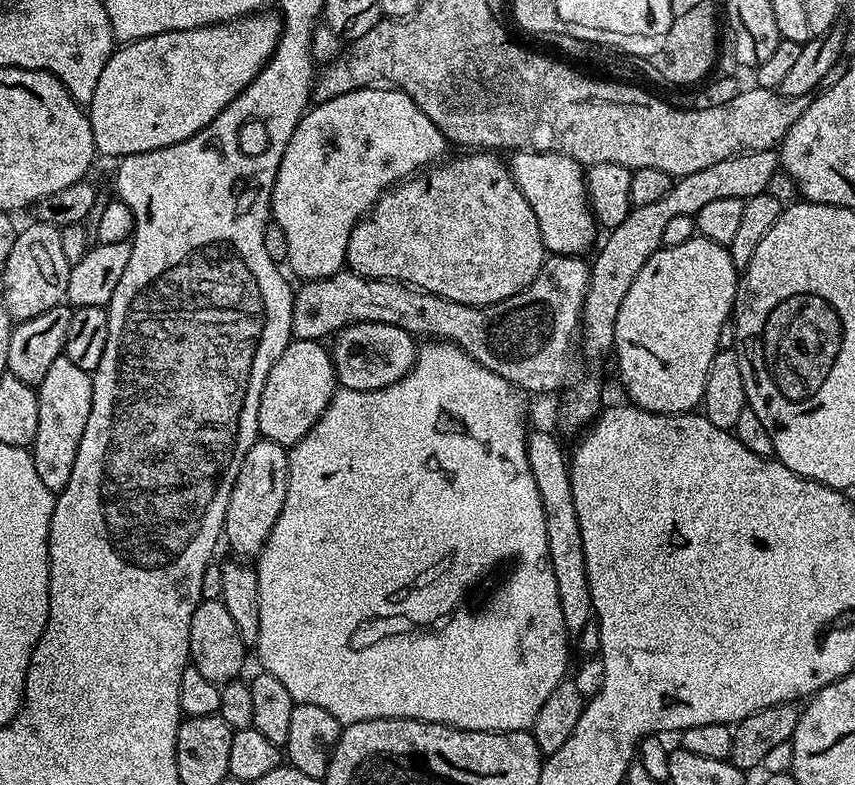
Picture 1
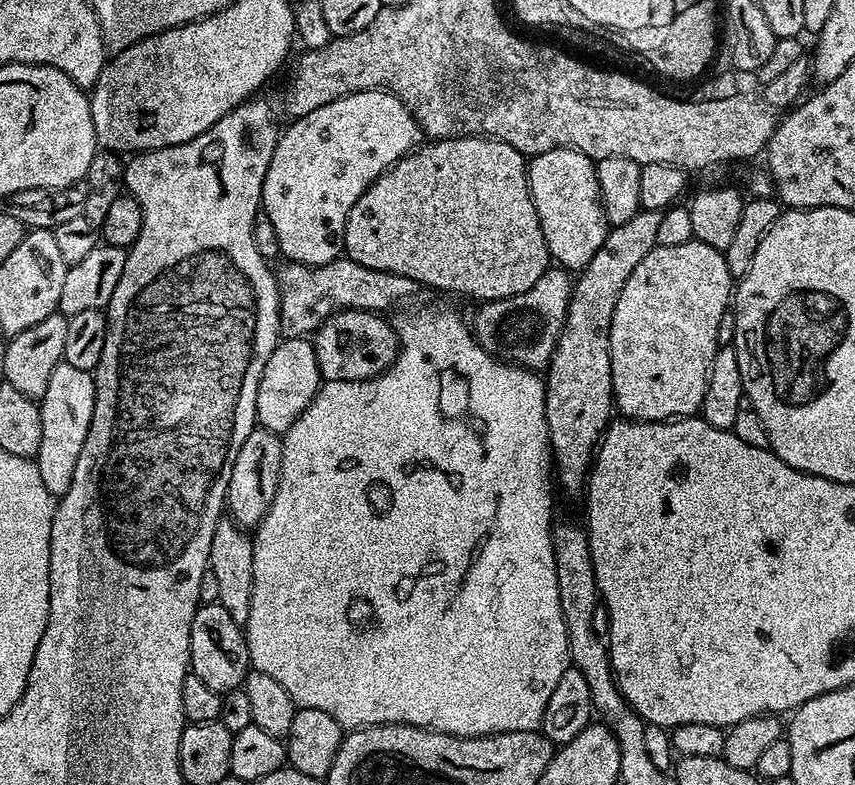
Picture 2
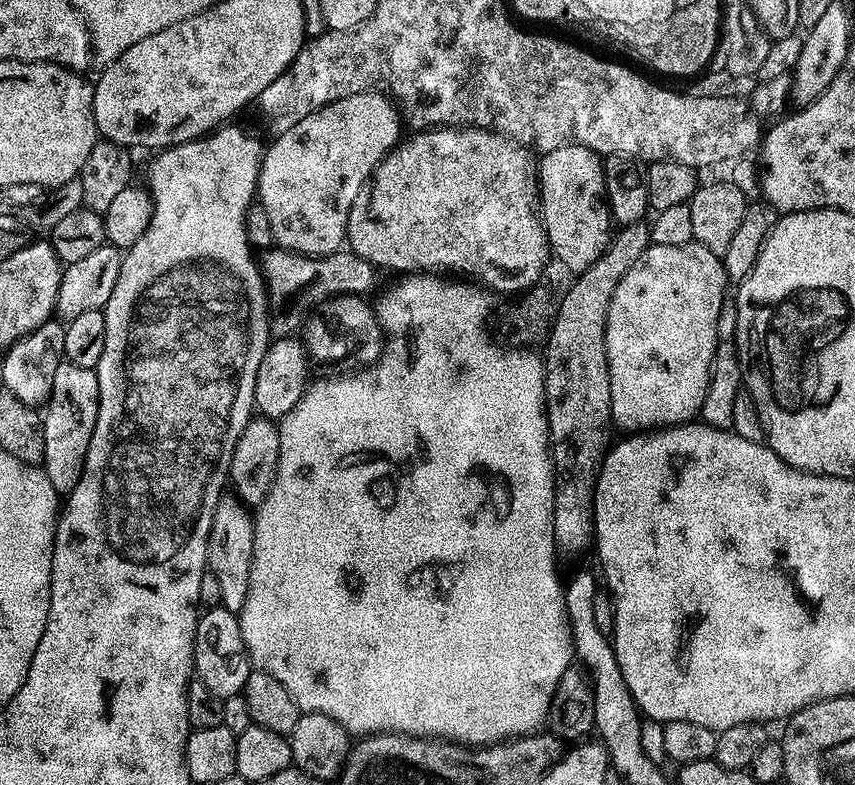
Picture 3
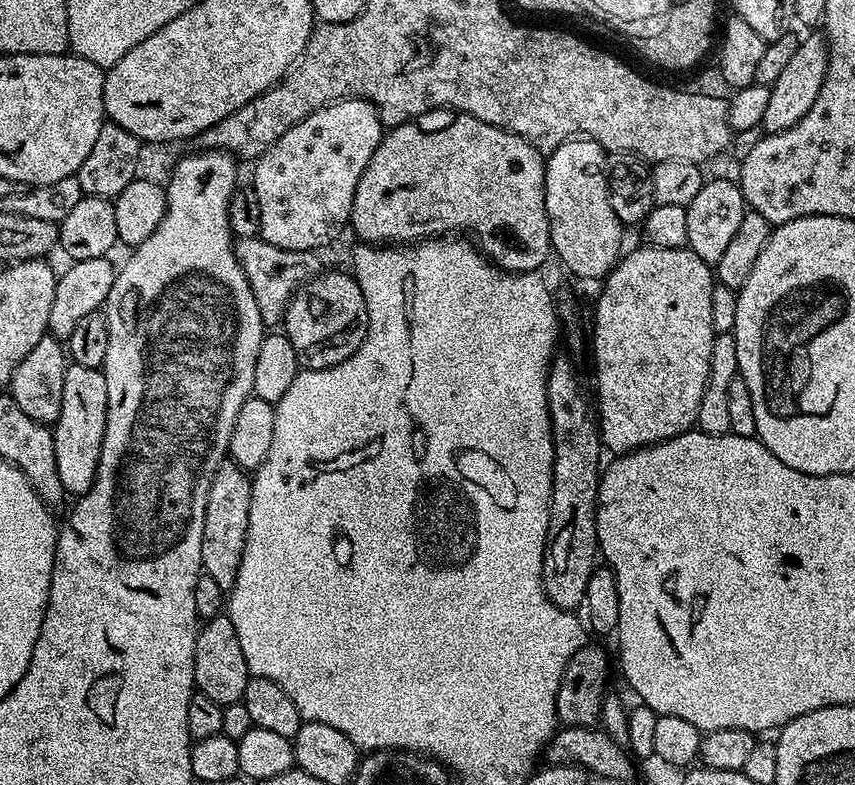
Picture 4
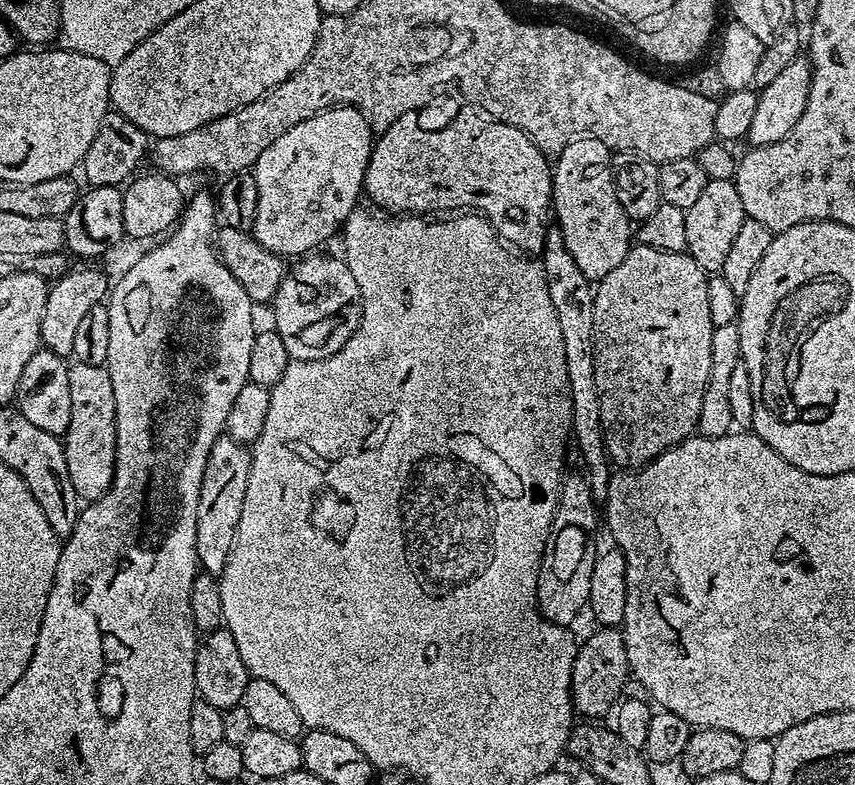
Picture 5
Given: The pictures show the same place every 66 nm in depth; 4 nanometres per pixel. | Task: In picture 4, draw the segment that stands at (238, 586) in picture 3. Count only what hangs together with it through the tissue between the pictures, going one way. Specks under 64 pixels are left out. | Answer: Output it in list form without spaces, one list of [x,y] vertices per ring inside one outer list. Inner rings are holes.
[[[231,462],[221,464],[210,482],[210,494],[206,502],[204,525],[202,526],[202,562],[200,566],[204,574],[218,582],[218,586],[221,587],[224,594],[231,592],[238,576],[238,566],[246,544],[250,494],[253,490],[253,484],[245,469]]]

